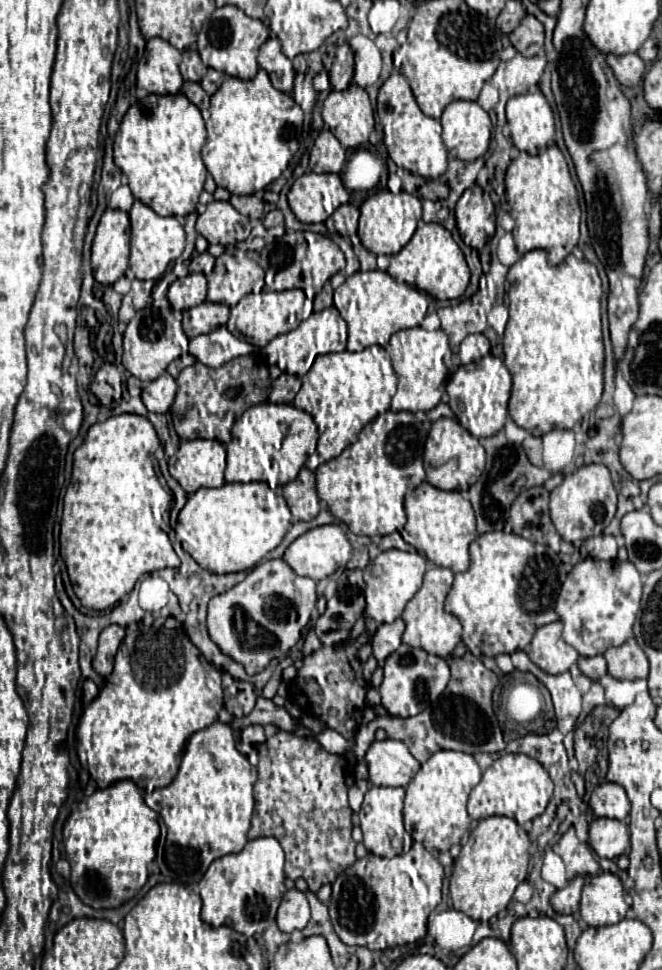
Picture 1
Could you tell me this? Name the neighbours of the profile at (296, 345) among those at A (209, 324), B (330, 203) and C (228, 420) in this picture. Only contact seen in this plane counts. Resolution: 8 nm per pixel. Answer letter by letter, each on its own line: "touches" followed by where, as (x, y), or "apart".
A: apart
B: apart
C: touches (264, 358)

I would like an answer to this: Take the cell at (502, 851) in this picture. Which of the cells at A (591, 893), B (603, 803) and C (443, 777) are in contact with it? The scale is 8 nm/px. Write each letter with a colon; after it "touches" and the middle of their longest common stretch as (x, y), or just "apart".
A: apart
B: apart
C: touches (465, 836)

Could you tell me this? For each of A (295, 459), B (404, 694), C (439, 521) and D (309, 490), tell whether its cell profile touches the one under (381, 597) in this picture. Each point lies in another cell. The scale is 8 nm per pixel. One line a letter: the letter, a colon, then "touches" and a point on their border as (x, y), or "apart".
A: apart
B: apart
C: touches (422, 555)
D: apart

